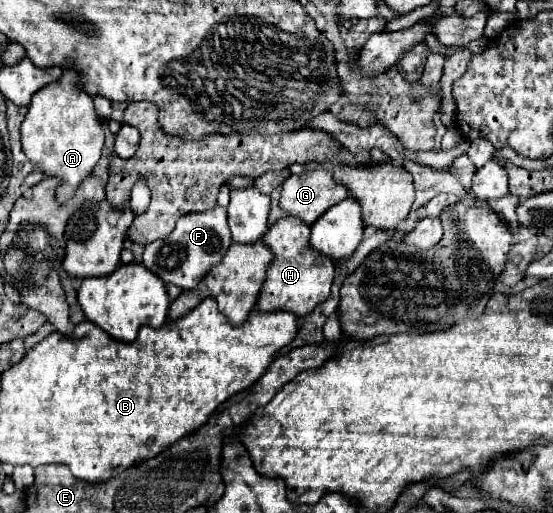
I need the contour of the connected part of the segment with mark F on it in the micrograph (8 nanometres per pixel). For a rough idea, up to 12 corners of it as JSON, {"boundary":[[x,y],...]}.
{"boundary":[[223,207],[181,217],[143,265],[195,289],[231,245]]}

